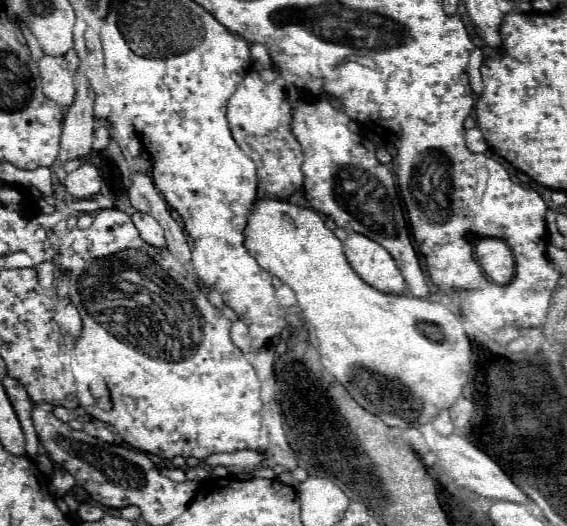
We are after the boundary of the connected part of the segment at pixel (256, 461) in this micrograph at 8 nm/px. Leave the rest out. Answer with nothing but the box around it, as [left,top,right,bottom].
[205,450,265,468]

